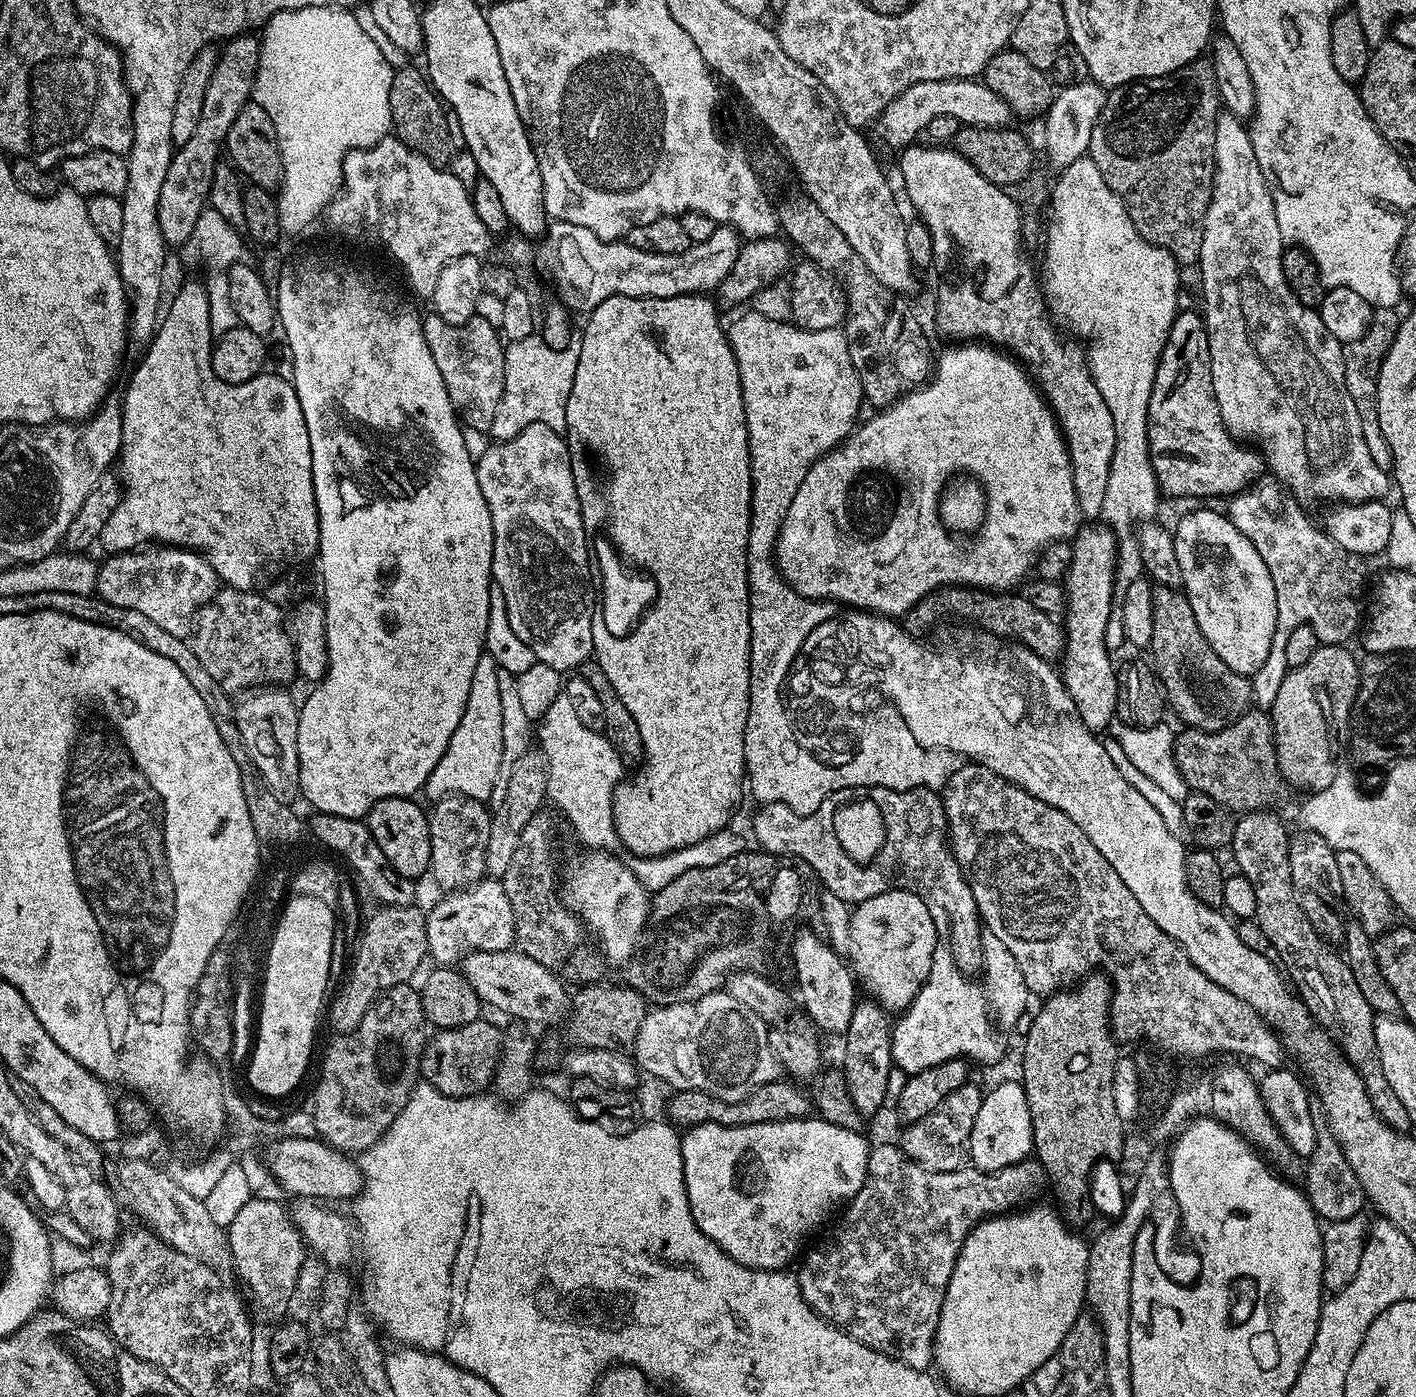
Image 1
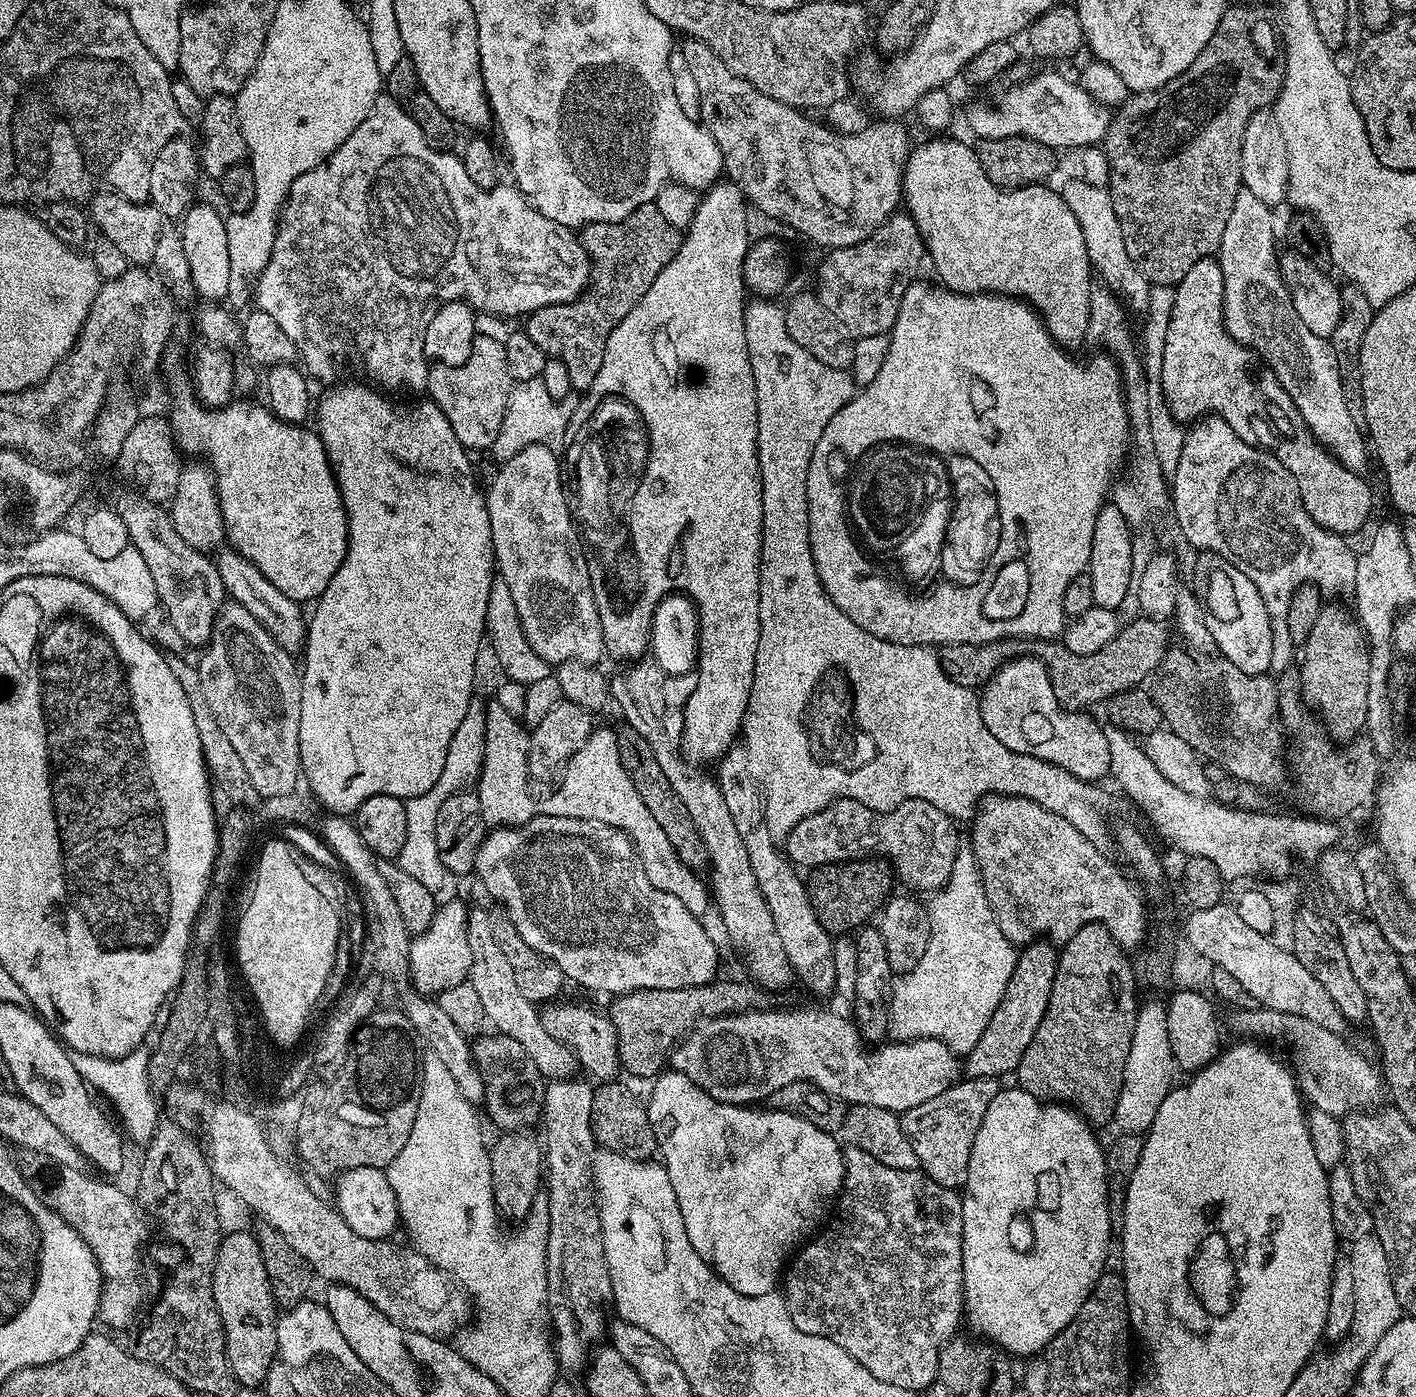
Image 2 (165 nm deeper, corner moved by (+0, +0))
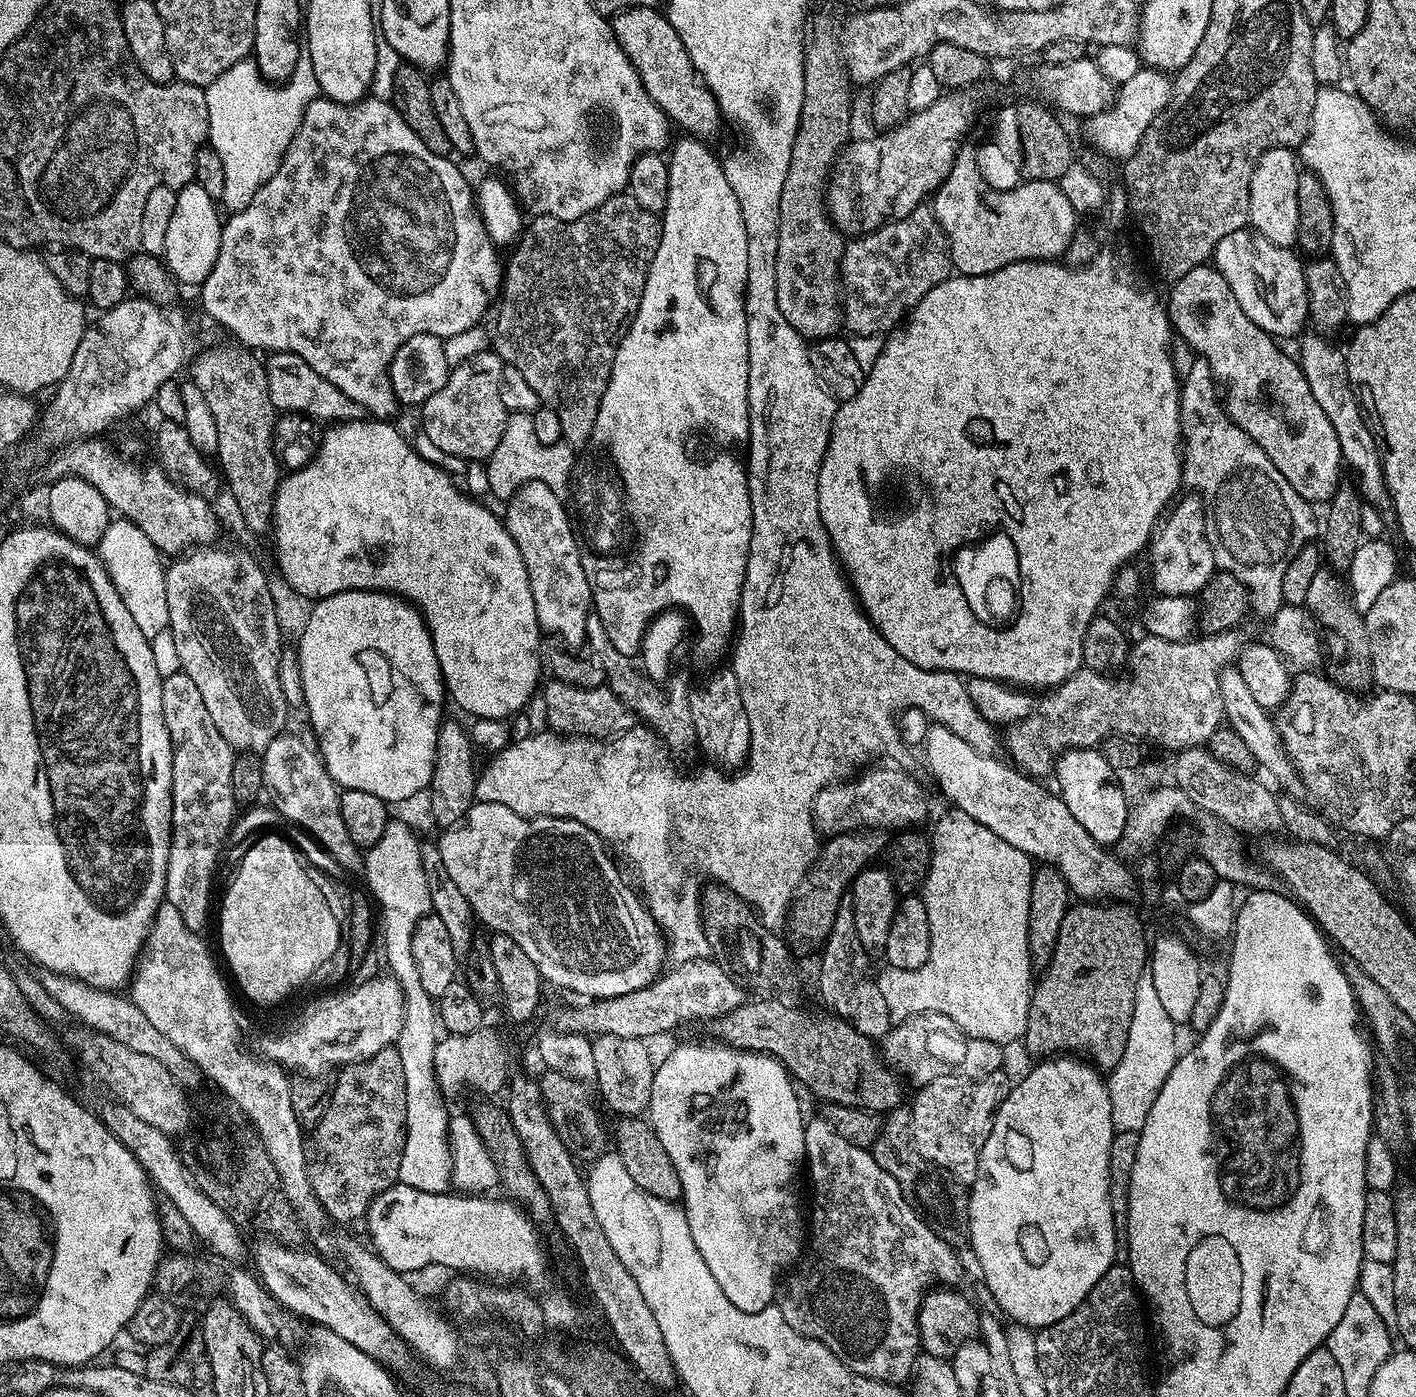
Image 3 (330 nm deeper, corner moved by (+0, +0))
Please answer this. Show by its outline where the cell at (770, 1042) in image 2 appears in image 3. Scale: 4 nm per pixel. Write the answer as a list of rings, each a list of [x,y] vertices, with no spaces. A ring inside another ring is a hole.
[[[915,1012],[893,1023],[892,1029],[879,1041],[878,1048],[884,1063],[901,1077],[909,1076],[916,1086],[945,1078],[981,1080],[1005,1067],[1005,1049],[1001,1045],[966,1035],[953,1020],[946,1018],[946,1014],[937,1012]]]

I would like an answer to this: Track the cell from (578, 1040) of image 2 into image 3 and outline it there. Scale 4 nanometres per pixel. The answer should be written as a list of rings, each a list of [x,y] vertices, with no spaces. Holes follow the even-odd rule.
[[[614,1034],[598,1036],[592,1040],[594,1050],[594,1070],[596,1071],[596,1084],[600,1088],[599,1099],[608,1103],[608,1108],[612,1112],[617,1112],[620,1118],[636,1118],[647,1113],[650,1094],[652,1093],[652,1083],[654,1082],[654,1059],[648,1053],[649,1045],[638,1038],[618,1038]]]

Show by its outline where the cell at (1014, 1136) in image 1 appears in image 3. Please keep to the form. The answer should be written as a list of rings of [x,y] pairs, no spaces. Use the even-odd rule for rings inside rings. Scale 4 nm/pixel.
[[[1057,1054],[1051,1058],[1041,1059],[1024,1077],[1019,1081],[1015,1081],[1014,1087],[1011,1092],[1008,1093],[1000,1108],[996,1112],[996,1117],[992,1123],[992,1129],[990,1134],[986,1138],[986,1142],[982,1146],[980,1151],[980,1161],[978,1162],[978,1174],[976,1175],[976,1181],[970,1185],[970,1191],[968,1192],[968,1238],[970,1241],[970,1249],[976,1255],[976,1260],[980,1263],[980,1272],[984,1275],[984,1284],[988,1287],[990,1295],[996,1299],[996,1304],[1001,1308],[999,1311],[1003,1313],[1005,1317],[1009,1316],[1009,1321],[1018,1323],[1024,1328],[1031,1328],[1033,1330],[1039,1330],[1050,1326],[1054,1322],[1058,1322],[1062,1318],[1066,1318],[1066,1314],[1070,1314],[1077,1308],[1081,1302],[1090,1294],[1090,1290],[1094,1290],[1094,1282],[1098,1282],[1098,1278],[1102,1278],[1102,1274],[1106,1274],[1106,1270],[1110,1270],[1113,1264],[1117,1263],[1118,1256],[1116,1256],[1116,1232],[1118,1232],[1118,1225],[1114,1222],[1114,1214],[1110,1210],[1110,1194],[1108,1193],[1108,1151],[1112,1145],[1112,1138],[1114,1135],[1114,1129],[1112,1126],[1112,1115],[1110,1114],[1110,1094],[1108,1093],[1108,1086],[1105,1077],[1101,1075],[1099,1071],[1093,1065],[1085,1062],[1083,1059],[1077,1058],[1071,1054]]]

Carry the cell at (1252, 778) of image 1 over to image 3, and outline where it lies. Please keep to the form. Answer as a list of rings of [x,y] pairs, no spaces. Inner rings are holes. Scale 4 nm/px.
[[[1320,567],[1318,574],[1314,574],[1314,579],[1310,582],[1303,607],[1311,612],[1313,621],[1321,629],[1325,628],[1325,632],[1322,632],[1322,648],[1327,659],[1329,656],[1334,663],[1340,664],[1340,677],[1338,677],[1340,687],[1345,690],[1371,689],[1373,682],[1370,638],[1363,615],[1355,608],[1345,577],[1331,567]]]

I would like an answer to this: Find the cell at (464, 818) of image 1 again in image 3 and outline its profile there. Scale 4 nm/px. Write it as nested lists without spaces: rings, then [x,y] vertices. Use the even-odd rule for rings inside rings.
[[[445,719],[438,730],[438,742],[436,743],[436,757],[434,758],[434,770],[432,782],[427,789],[428,808],[436,819],[437,829],[454,828],[464,815],[472,809],[476,799],[476,778],[478,767],[472,761],[473,742],[465,725],[462,726],[456,720]]]

